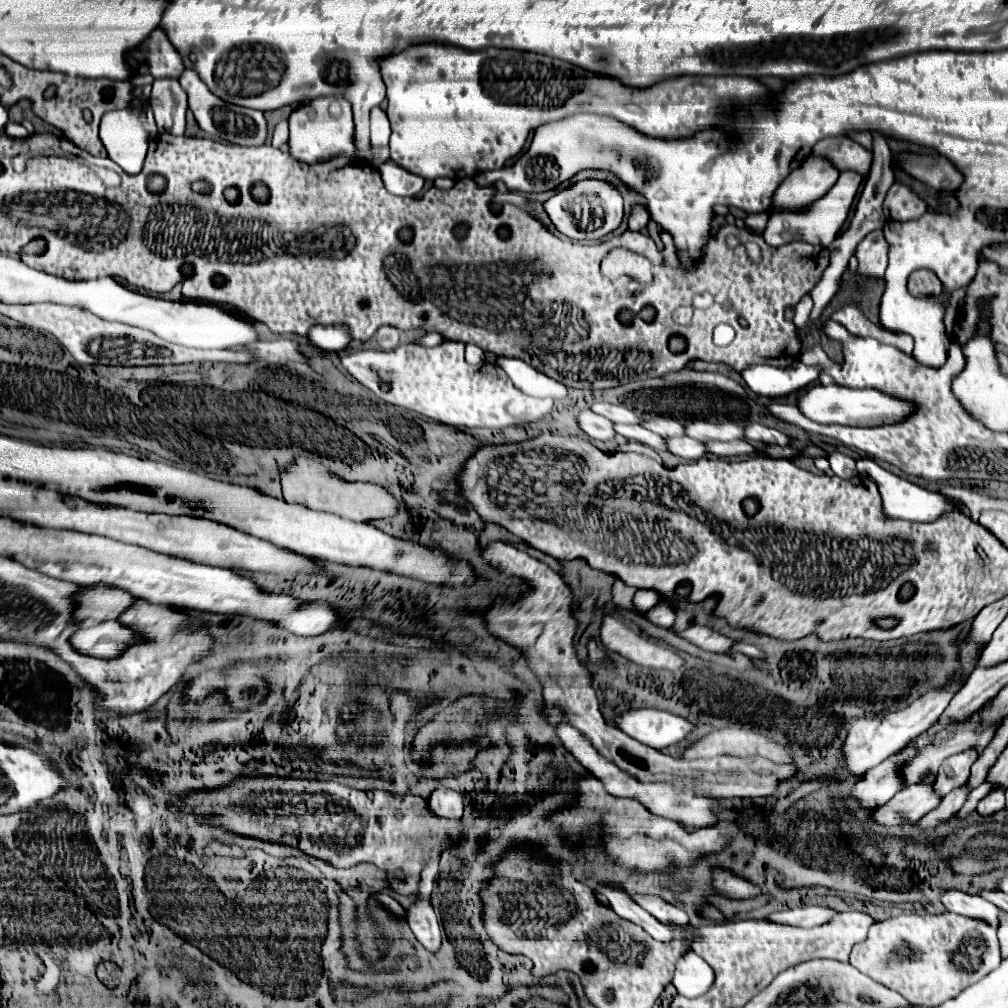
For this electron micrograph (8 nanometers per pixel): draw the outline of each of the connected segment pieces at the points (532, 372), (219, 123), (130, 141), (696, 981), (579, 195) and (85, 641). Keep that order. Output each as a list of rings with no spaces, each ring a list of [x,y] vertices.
[[[500,357],[498,363],[500,363],[500,367],[504,367],[508,377],[512,379],[512,383],[516,383],[516,387],[520,387],[520,391],[524,391],[532,397],[552,397],[552,399],[566,397],[566,387],[562,383],[536,371],[532,365],[524,363],[520,359],[508,359],[508,357]]]
[[[184,69],[184,73],[180,75],[180,83],[184,87],[184,91],[188,93],[188,107],[194,113],[198,127],[214,141],[228,141],[234,145],[242,145],[242,147],[260,147],[266,141],[266,119],[262,111],[256,109],[246,109],[240,105],[232,105],[226,103],[222,99],[218,99],[208,87],[206,83],[200,79],[200,75],[196,73],[196,69]]]
[[[136,87],[134,91],[134,103],[128,109],[122,111],[110,111],[102,117],[100,123],[100,139],[108,151],[108,157],[118,163],[128,175],[136,175],[142,171],[144,165],[144,157],[148,151],[148,143],[156,133],[156,123],[154,123],[154,115],[148,103],[150,97],[150,87]]]
[[[690,949],[676,961],[672,985],[682,997],[700,997],[712,987],[712,979],[712,967]]]
[[[586,179],[586,181],[578,181],[570,187],[558,191],[556,195],[552,195],[544,203],[544,211],[548,213],[552,225],[556,227],[556,231],[560,235],[566,235],[576,241],[582,241],[582,239],[598,241],[600,237],[608,235],[610,231],[614,231],[620,225],[620,221],[622,221],[622,195],[608,181]]]
[[[106,621],[90,629],[82,629],[72,637],[72,645],[76,651],[98,659],[116,659],[124,653],[128,645],[136,641],[138,637],[130,629],[118,623],[114,625],[114,621]]]

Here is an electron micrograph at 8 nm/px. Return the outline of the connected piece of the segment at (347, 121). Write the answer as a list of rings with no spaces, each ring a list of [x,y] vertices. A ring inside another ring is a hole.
[[[344,97],[314,99],[290,115],[290,155],[306,165],[326,163],[338,155],[354,155],[354,121],[350,103]]]

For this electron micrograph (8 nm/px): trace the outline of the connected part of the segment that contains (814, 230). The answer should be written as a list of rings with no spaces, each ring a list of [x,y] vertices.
[[[842,171],[838,177],[838,183],[826,193],[826,209],[820,209],[820,203],[822,203],[822,197],[820,197],[802,213],[770,211],[768,227],[762,233],[762,235],[766,235],[766,243],[772,247],[778,247],[778,245],[786,245],[790,241],[810,241],[810,243],[818,243],[818,245],[827,248],[836,239],[840,227],[844,225],[844,221],[848,217],[848,209],[852,205],[852,199],[858,193],[862,182],[863,176],[860,173]]]

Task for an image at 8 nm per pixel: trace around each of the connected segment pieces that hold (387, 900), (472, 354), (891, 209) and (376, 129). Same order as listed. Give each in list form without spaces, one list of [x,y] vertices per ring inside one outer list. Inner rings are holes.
[[[380,895],[380,901],[382,901],[384,907],[386,907],[390,913],[394,913],[396,917],[404,917],[404,915],[406,915],[406,911],[402,909],[402,905],[400,905],[396,899],[392,899],[390,895]]]
[[[472,343],[465,345],[465,358],[469,364],[478,365],[485,361],[484,351]]]
[[[894,183],[886,195],[884,209],[892,221],[912,221],[920,219],[928,211],[928,205],[906,185]]]
[[[375,107],[370,113],[370,140],[375,146],[387,146],[390,138],[390,122],[380,107]]]

